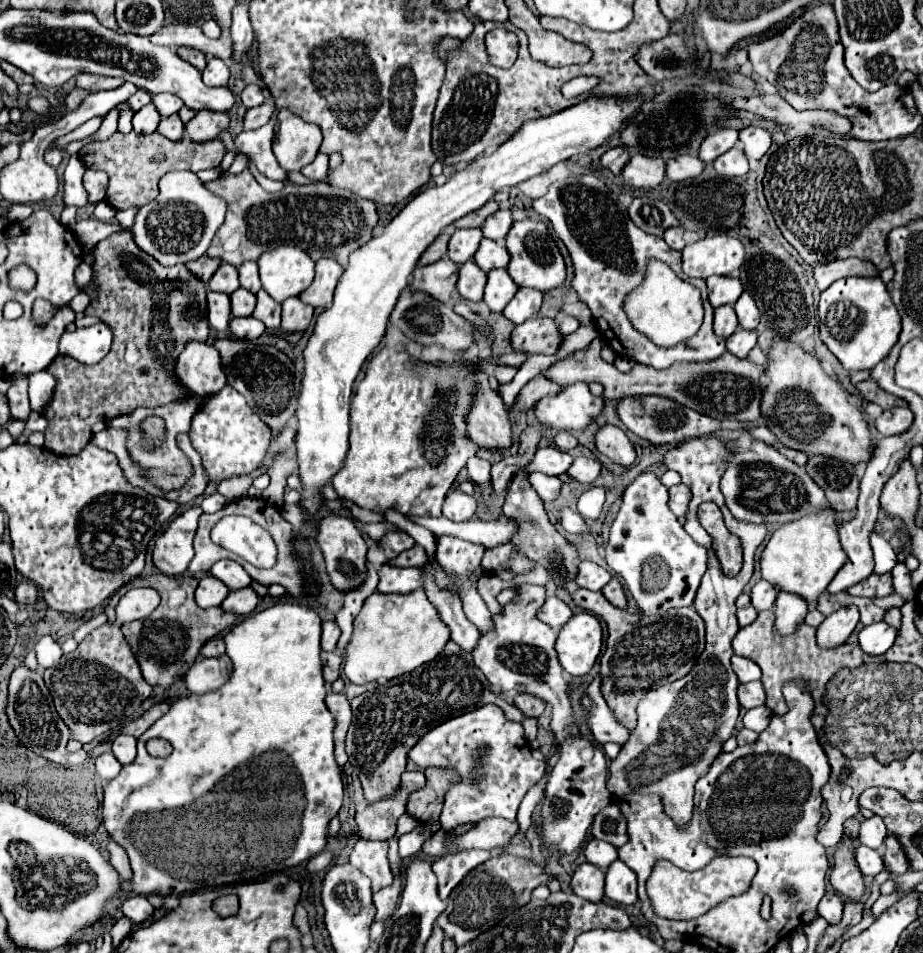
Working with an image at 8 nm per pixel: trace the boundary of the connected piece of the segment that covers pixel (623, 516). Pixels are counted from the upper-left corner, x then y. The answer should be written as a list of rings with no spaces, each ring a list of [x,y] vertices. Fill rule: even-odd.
[[[642,472],[628,484],[620,512],[610,528],[610,540],[606,544],[606,564],[626,582],[642,614],[664,614],[670,608],[690,606],[694,602],[696,590],[706,572],[706,548],[696,544],[686,534],[674,512],[670,512],[668,488],[654,472]]]

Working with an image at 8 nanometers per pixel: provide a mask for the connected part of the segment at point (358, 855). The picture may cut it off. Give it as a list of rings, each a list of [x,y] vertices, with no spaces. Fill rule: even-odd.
[[[360,838],[354,844],[348,862],[372,880],[374,892],[392,882],[392,872],[388,864],[388,842],[372,842]]]

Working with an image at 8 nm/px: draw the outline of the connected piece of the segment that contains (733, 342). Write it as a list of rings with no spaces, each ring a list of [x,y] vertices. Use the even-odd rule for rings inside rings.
[[[736,330],[730,338],[726,338],[726,350],[738,358],[746,358],[748,352],[754,348],[758,334],[748,330]]]

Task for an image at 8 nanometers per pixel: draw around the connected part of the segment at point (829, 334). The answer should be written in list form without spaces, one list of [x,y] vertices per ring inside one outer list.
[[[842,278],[822,292],[818,308],[820,308],[820,338],[848,372],[872,370],[880,360],[888,356],[890,348],[898,340],[900,316],[880,278]]]

